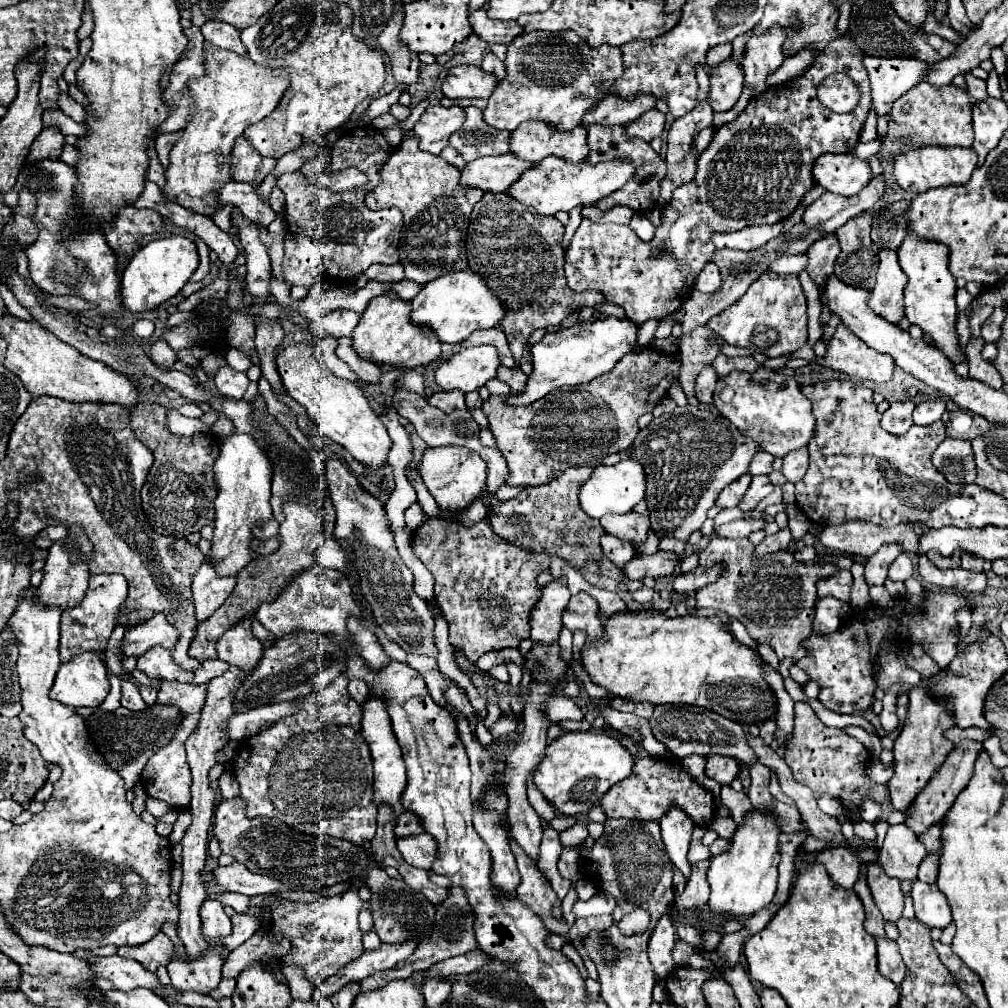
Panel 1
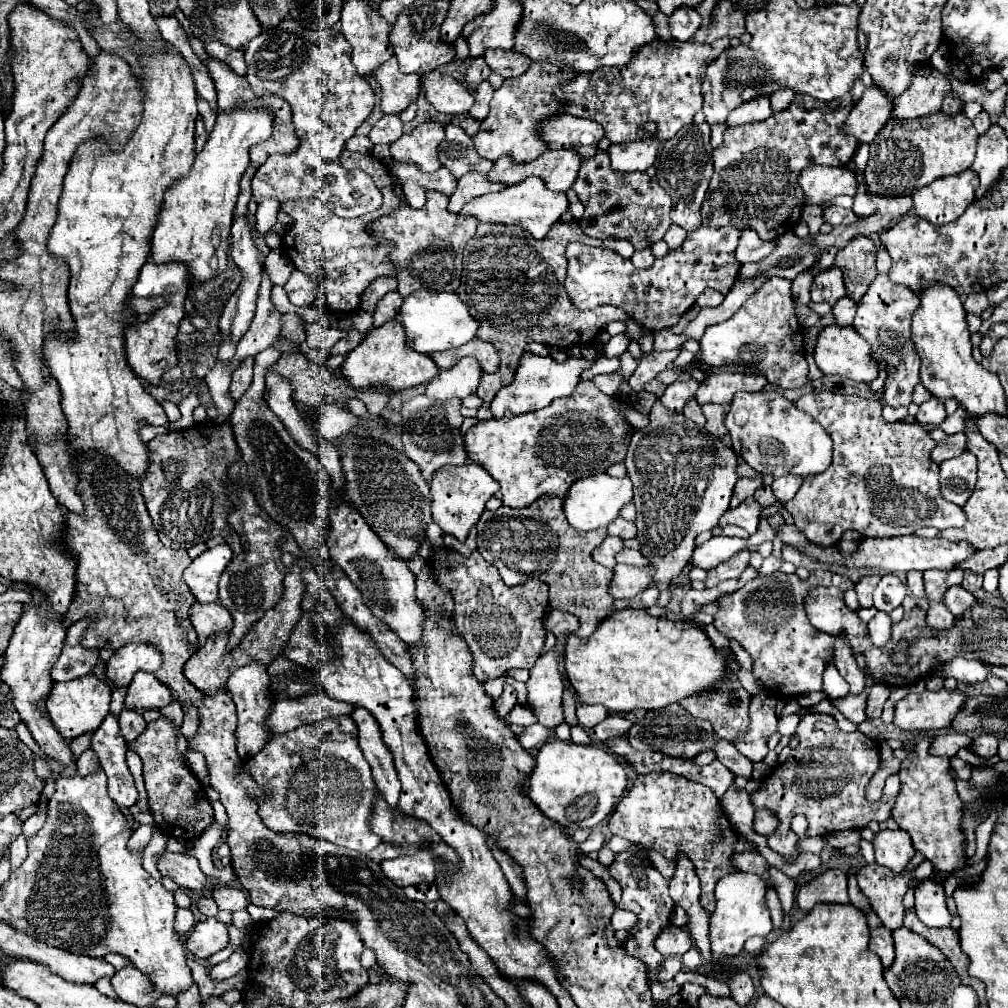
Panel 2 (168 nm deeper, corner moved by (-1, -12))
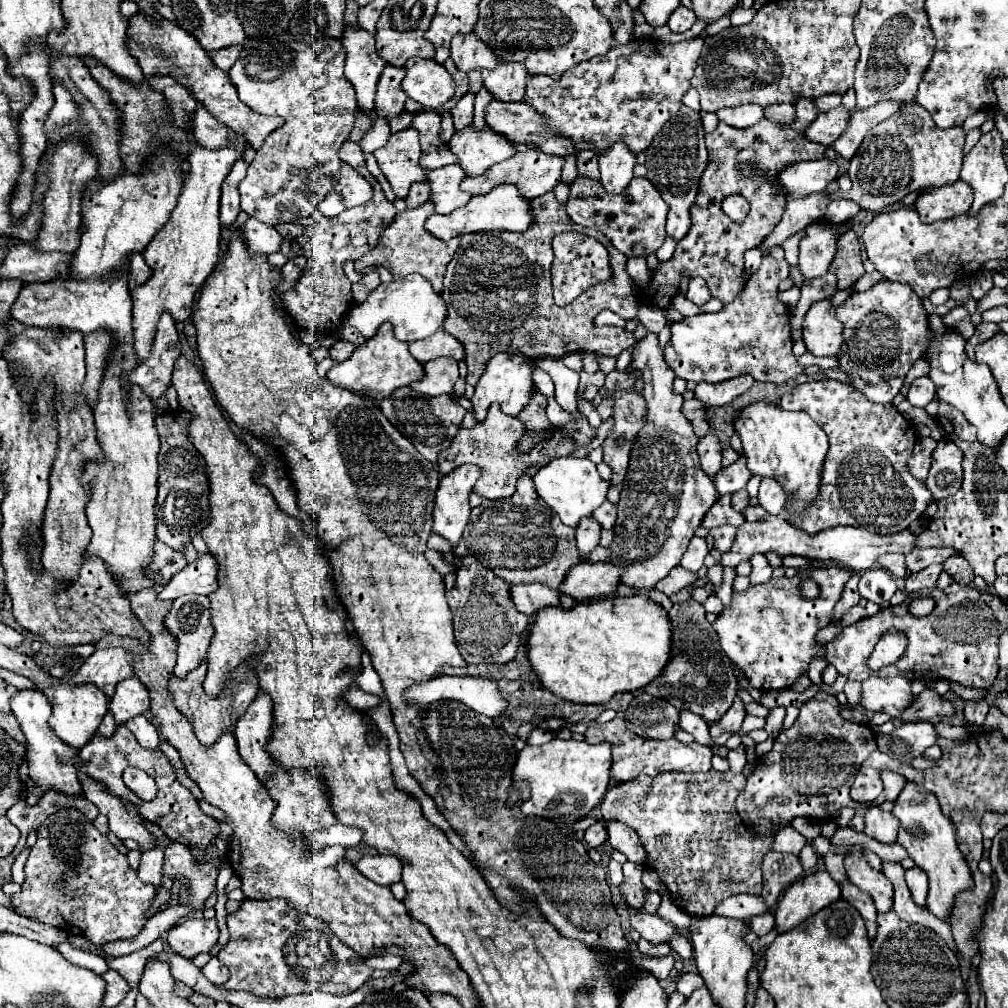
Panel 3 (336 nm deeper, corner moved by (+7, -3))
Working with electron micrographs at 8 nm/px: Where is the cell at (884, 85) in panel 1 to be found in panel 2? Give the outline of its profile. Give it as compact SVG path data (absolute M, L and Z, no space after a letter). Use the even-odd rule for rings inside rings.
M870 86L864 90L862 98L856 102L856 108L846 120L846 132L856 136L860 142L870 144L882 126L890 120L892 100L886 90L880 86Z

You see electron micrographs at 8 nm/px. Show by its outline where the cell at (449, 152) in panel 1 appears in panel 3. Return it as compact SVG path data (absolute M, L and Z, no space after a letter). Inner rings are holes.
M426 181L414 183L414 185L410 187L410 193L408 193L408 197L406 197L406 209L420 207L422 201L428 201L428 185L426 185Z

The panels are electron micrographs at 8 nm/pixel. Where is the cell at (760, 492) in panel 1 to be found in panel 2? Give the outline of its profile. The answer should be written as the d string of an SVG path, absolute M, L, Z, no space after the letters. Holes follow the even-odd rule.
M750 496L750 498L746 498L738 508L730 508L730 510L720 518L720 526L724 526L724 524L736 524L736 526L744 528L748 534L754 534L756 528L758 528L760 512L762 512L762 508L758 506L756 498Z

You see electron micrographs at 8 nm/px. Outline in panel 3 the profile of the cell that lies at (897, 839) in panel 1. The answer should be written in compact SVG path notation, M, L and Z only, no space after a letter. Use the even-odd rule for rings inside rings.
M870 805L864 813L864 821L866 821L866 827L864 827L866 835L870 835L882 843L896 841L900 821L892 813L882 811L878 805Z

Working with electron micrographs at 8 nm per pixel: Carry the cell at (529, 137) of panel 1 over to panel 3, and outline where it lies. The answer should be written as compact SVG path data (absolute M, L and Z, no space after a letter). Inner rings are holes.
M520 151L520 153L512 155L506 161L498 163L498 165L492 165L486 173L482 173L482 177L472 177L472 179L466 177L460 183L460 189L464 193L470 193L472 197L476 197L476 195L482 195L482 193L492 191L498 185L512 183L512 185L518 187L518 193L530 201L530 199L536 199L536 197L552 191L560 183L562 167L564 167L564 159L558 157L558 155L546 155L542 151Z

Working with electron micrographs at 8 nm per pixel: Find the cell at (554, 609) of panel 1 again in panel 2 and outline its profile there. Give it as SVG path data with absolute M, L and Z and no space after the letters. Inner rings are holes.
M552 648L542 654L536 664L530 668L528 686L528 708L536 716L536 722L554 730L558 724L564 722L562 714L562 690L564 690L564 676L560 670L562 654Z

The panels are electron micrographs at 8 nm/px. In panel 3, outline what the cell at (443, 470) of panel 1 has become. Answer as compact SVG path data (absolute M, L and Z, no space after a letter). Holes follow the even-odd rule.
M462 465L454 473L440 479L434 505L434 533L444 537L452 547L462 537L462 531L470 517L470 491L478 481L478 469L472 465Z

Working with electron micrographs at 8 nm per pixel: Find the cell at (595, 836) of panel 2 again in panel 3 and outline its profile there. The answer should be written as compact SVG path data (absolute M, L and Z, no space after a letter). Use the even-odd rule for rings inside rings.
M600 821L594 823L590 829L586 829L586 837L584 837L584 841L586 841L588 847L598 849L600 845L606 843L606 839L608 839L608 833L606 833L606 829L604 829L604 825L602 825Z

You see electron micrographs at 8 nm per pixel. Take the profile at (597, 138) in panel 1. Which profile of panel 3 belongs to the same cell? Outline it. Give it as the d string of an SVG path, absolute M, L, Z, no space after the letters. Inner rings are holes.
M576 177L570 187L568 213L574 223L598 229L602 235L606 235L610 243L626 257L646 257L650 253L656 253L666 239L668 205L666 201L662 201L654 185L646 179L632 179L626 193L610 197L602 189L602 183L594 185L594 181L582 181L582 177Z

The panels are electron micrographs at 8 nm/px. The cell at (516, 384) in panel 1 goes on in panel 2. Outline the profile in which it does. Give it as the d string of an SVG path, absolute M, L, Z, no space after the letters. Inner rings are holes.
M480 222L474 238L468 240L464 250L464 270L460 278L458 294L470 306L470 314L478 318L478 338L492 342L502 360L502 370L482 376L478 396L490 404L494 394L512 382L522 352L528 342L540 342L546 346L566 348L572 344L592 340L608 322L626 322L626 312L614 306L598 306L588 312L580 312L572 306L566 288L566 246L580 241L592 247L603 247L618 252L626 258L634 254L634 246L628 240L600 240L586 236L576 222L556 222L544 240L524 236L520 226L504 226L496 222Z

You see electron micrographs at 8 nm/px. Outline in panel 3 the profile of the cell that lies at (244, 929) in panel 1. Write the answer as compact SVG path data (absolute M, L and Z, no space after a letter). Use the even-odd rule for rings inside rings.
M212 957L212 959L208 961L208 965L202 969L202 973L204 973L214 985L222 985L222 983L230 977L228 969L226 969L216 957Z

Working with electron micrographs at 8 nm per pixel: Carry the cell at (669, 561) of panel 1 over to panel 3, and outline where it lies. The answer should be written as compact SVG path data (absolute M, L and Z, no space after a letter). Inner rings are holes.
M580 563L566 573L560 593L572 597L574 601L606 597L616 591L620 575L622 569L610 563Z

